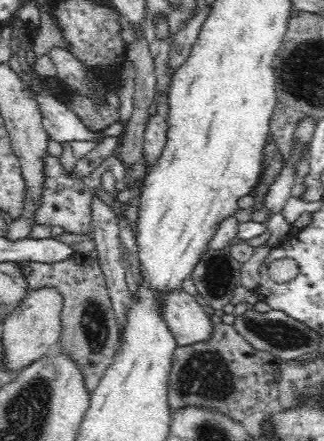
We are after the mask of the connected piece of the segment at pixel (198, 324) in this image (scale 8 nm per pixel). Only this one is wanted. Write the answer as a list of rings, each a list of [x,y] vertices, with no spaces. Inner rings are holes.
[[[183,289],[163,295],[161,315],[171,330],[177,346],[188,346],[211,337],[214,323],[198,298]]]

